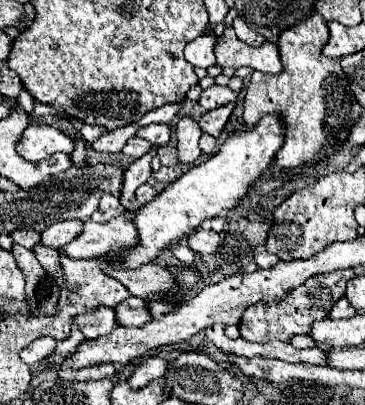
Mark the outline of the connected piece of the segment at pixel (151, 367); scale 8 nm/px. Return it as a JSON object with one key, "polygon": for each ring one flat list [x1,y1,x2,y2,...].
{"polygon":[[153,355,153,357,147,357,145,361,141,361,135,367,135,373,129,377,127,383,129,383,131,389,143,389,149,381,163,377,165,371,167,371,167,361]]}

